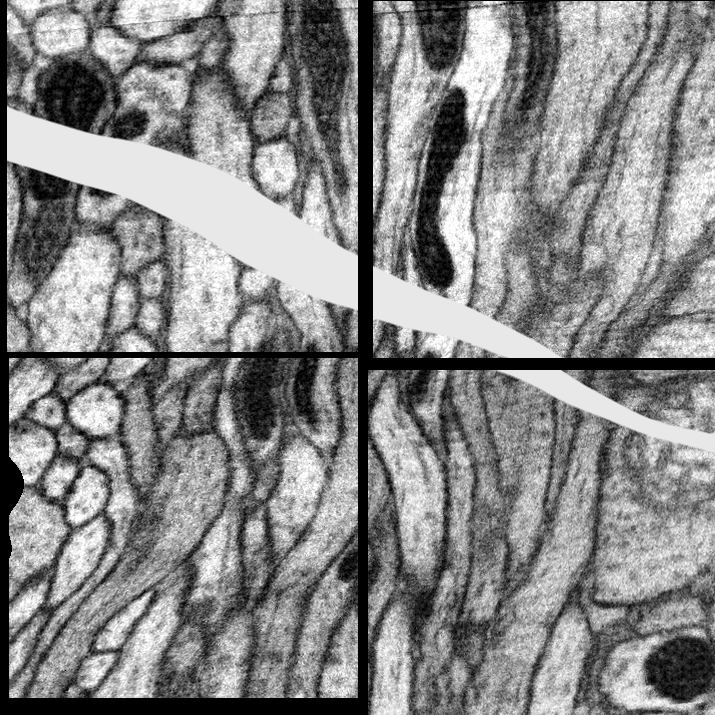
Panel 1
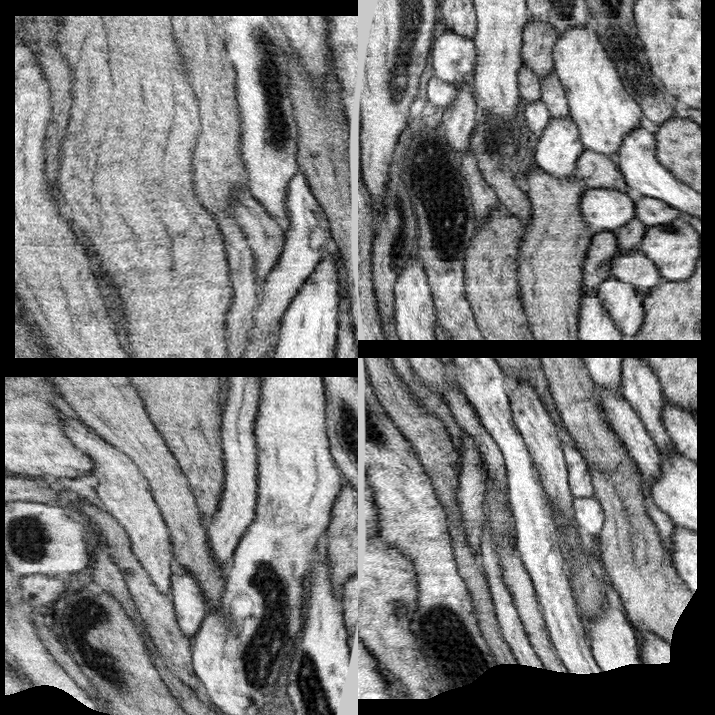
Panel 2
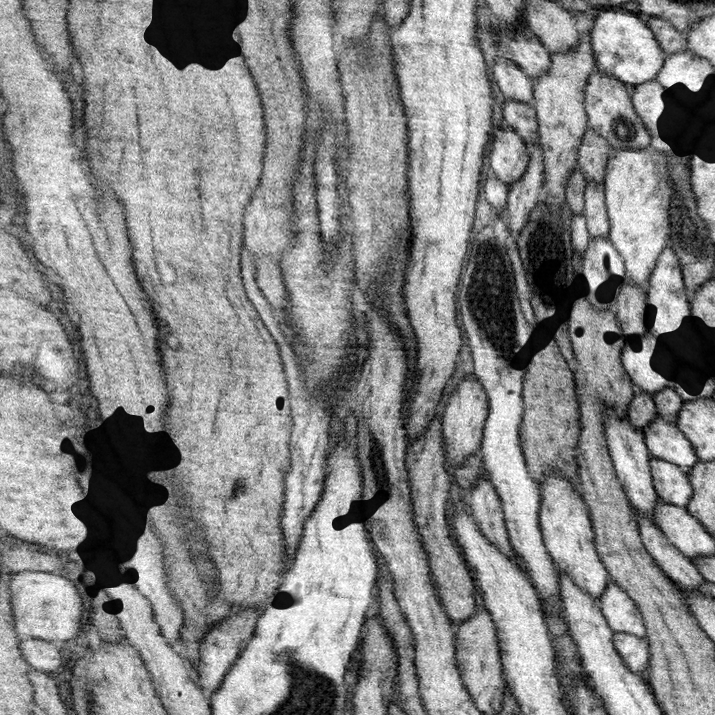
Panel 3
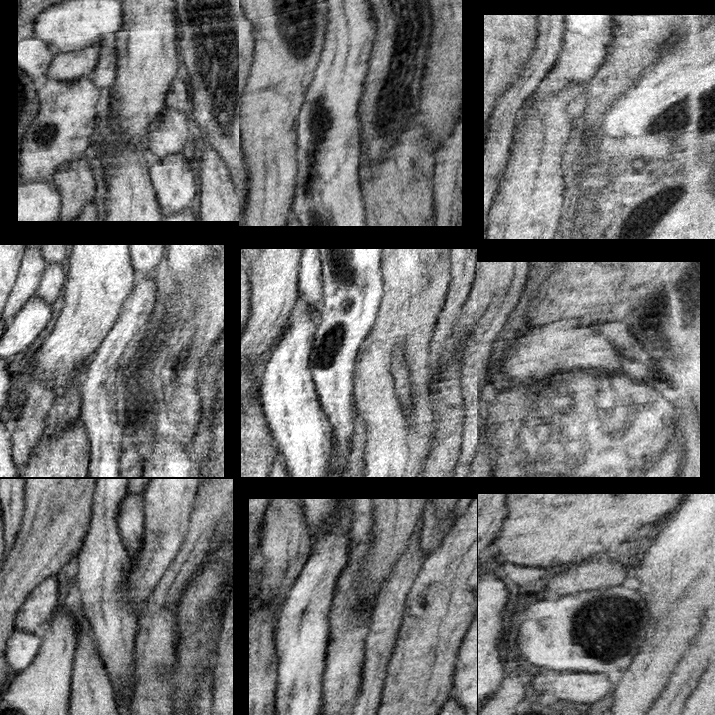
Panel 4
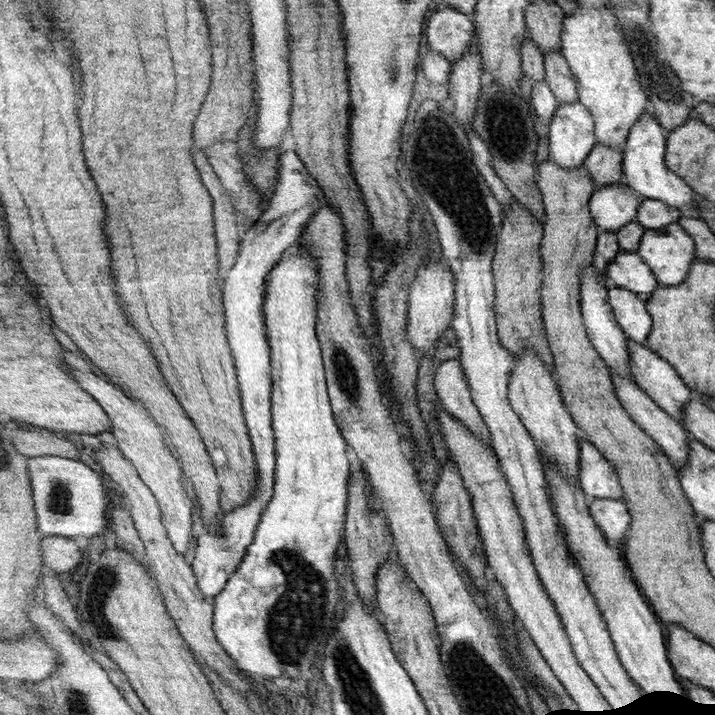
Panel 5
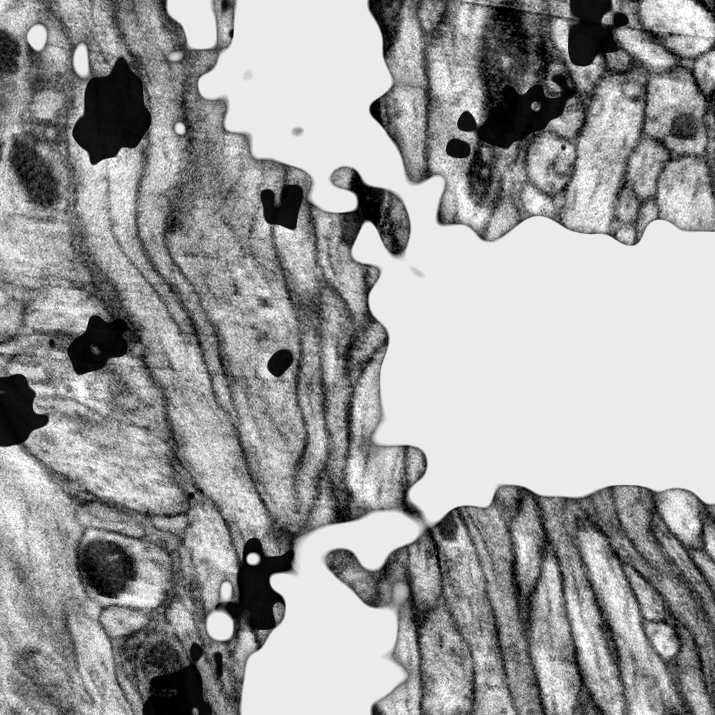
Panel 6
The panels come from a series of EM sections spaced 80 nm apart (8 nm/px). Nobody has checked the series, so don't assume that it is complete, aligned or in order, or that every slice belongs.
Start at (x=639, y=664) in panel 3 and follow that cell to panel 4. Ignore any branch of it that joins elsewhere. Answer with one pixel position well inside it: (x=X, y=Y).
(x=20, y=648)

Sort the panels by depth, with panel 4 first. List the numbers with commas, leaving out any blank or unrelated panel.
4, 1, 6, 2, 5, 3

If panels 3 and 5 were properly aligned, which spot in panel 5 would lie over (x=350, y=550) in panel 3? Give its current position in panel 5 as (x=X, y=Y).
(x=320, y=449)

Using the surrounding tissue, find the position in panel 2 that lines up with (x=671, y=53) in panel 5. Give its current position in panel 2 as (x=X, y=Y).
(x=654, y=57)

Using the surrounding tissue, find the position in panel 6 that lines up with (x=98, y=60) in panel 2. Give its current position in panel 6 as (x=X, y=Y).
(x=203, y=118)

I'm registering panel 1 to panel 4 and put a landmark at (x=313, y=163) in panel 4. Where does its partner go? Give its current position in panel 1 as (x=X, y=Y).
(x=435, y=180)

